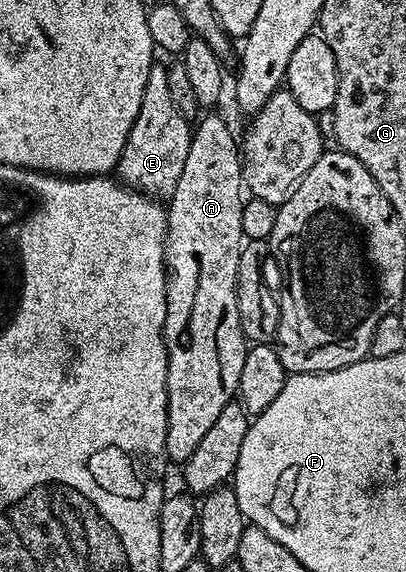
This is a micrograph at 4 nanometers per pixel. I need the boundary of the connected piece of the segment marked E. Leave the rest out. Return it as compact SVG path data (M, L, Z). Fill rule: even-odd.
M152 65L149 80L145 80L145 93L141 96L141 112L137 112L137 120L133 120L129 140L125 140L125 148L119 157L118 177L131 189L146 194L148 198L170 199L171 193L177 188L177 180L181 180L181 172L185 169L192 133L192 123L181 116L181 112L177 112L177 107L173 105L167 66Z

